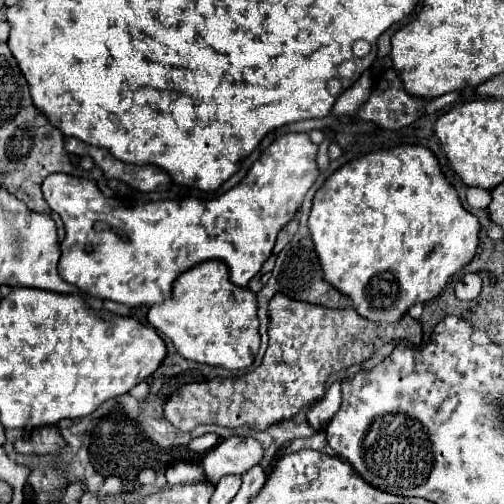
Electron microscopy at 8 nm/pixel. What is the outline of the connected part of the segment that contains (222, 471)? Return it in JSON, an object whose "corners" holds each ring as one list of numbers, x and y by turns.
{"corners":[[230,437,220,441,214,449,210,449,202,461,206,477,212,485,220,481,220,477,232,473,242,475,250,467,258,465,262,459,262,445,252,437]]}

